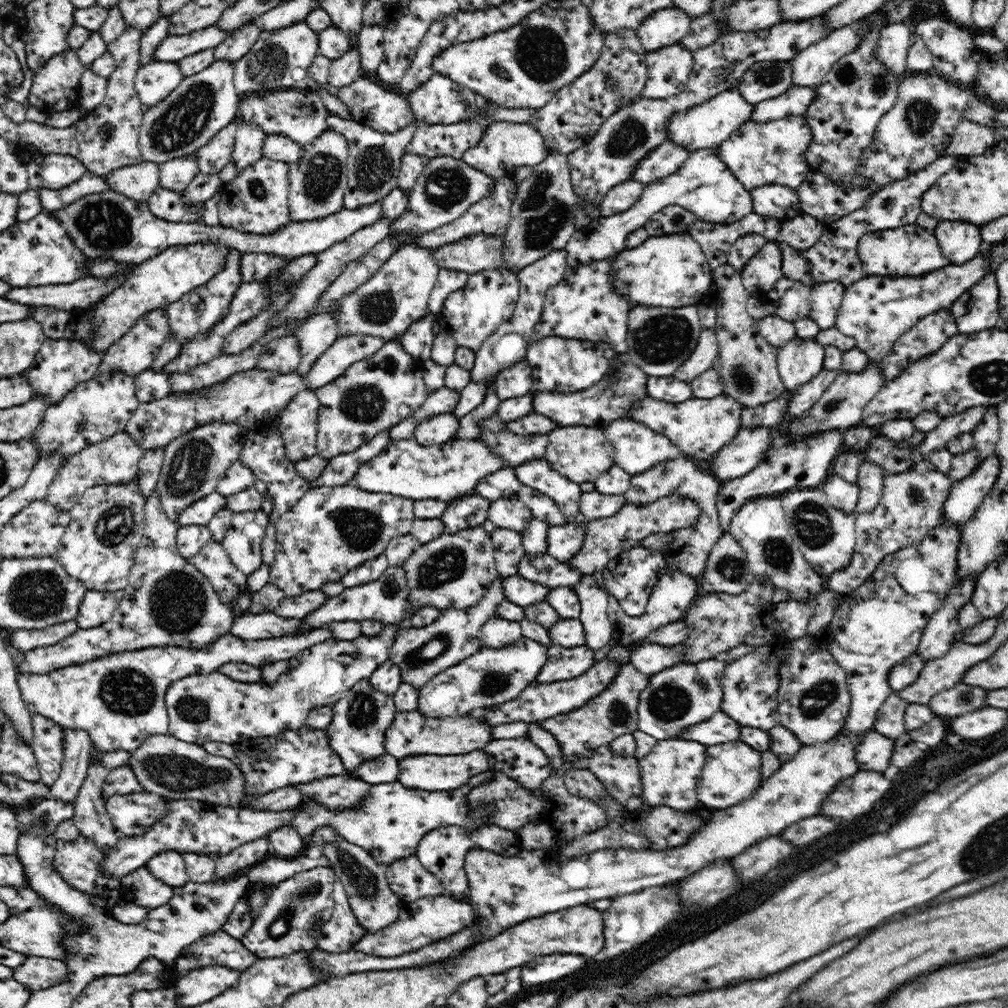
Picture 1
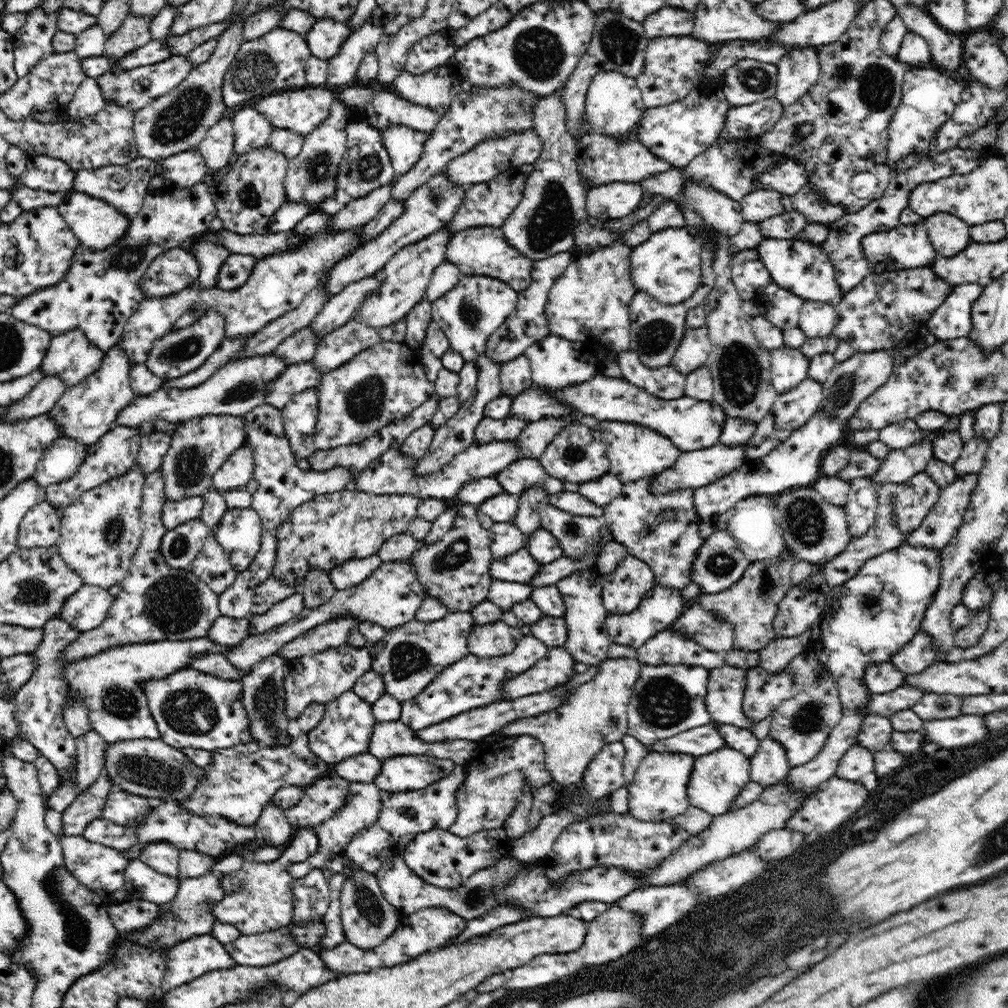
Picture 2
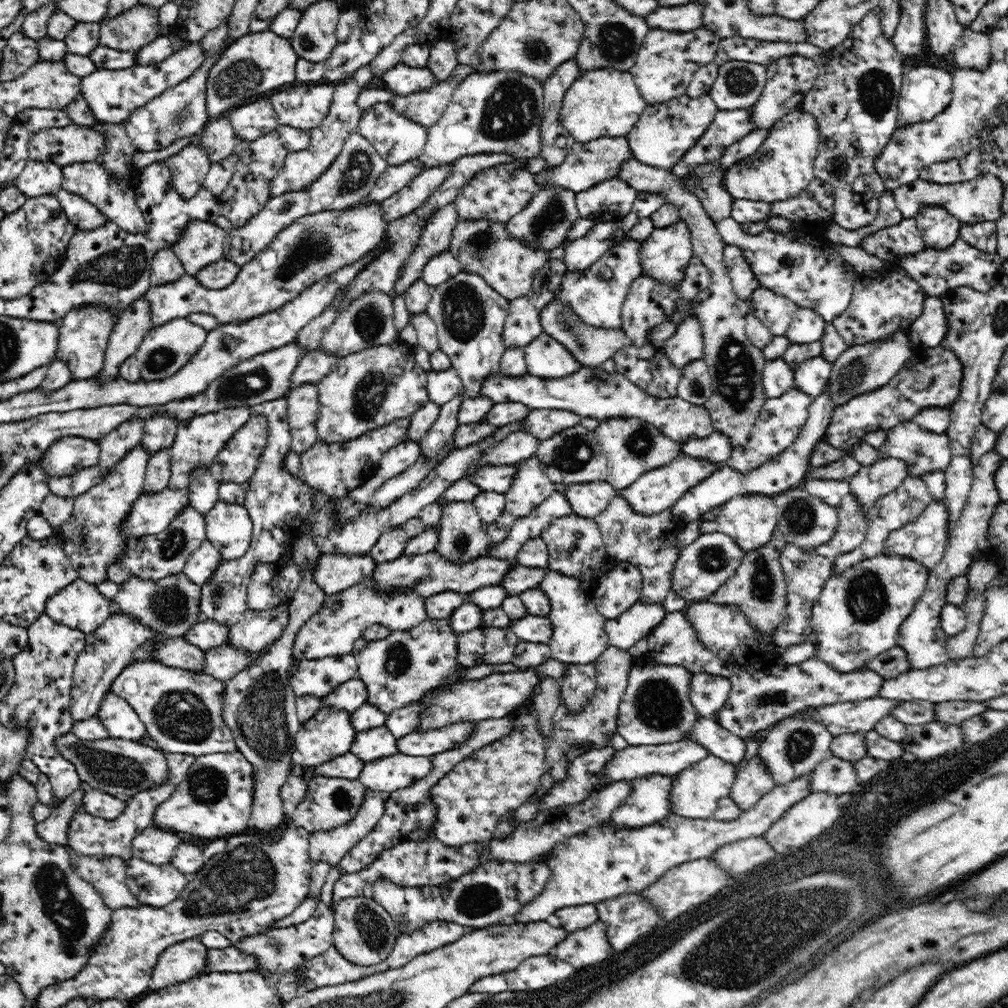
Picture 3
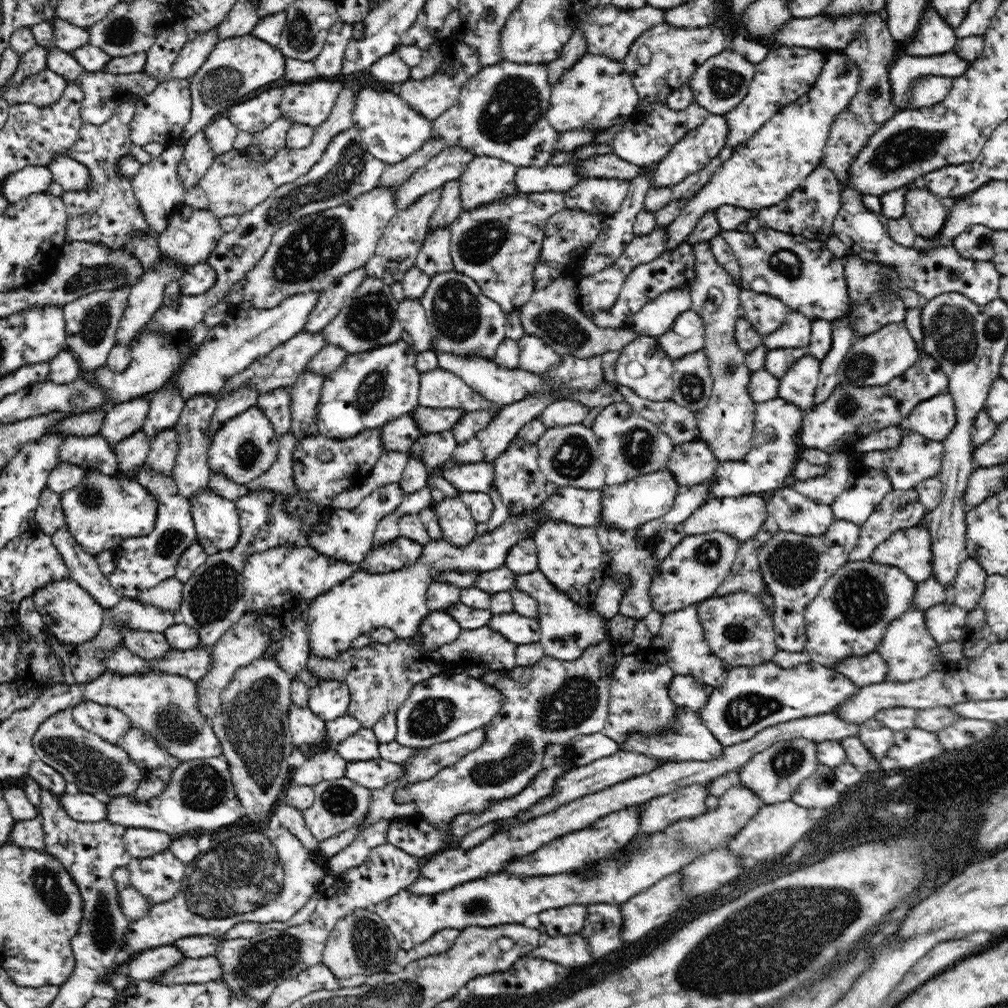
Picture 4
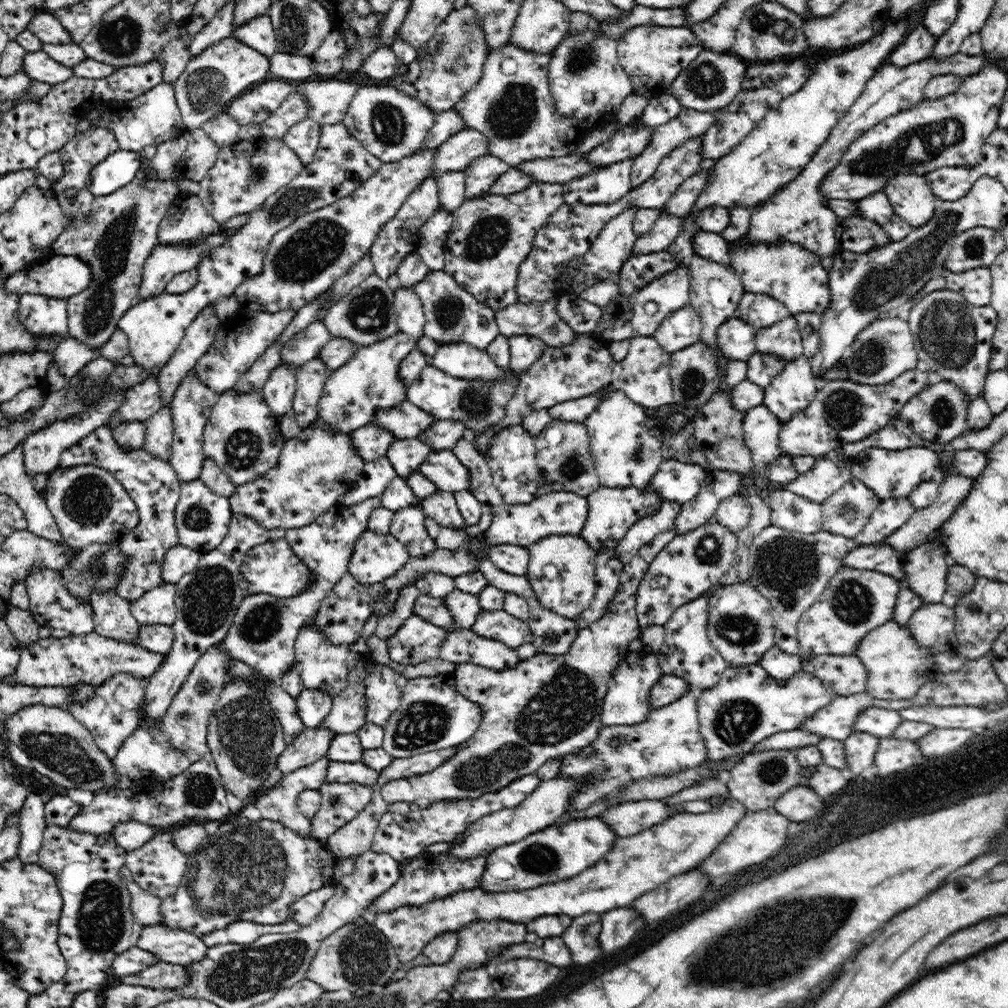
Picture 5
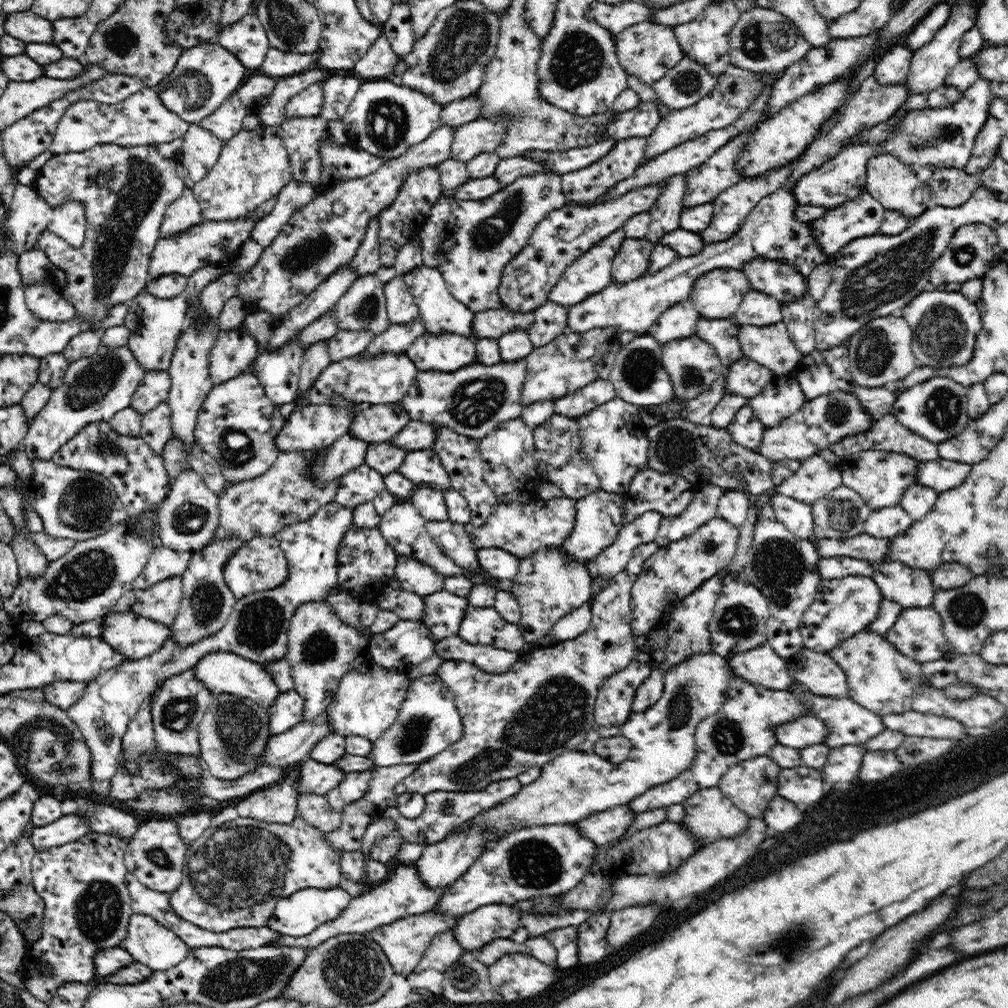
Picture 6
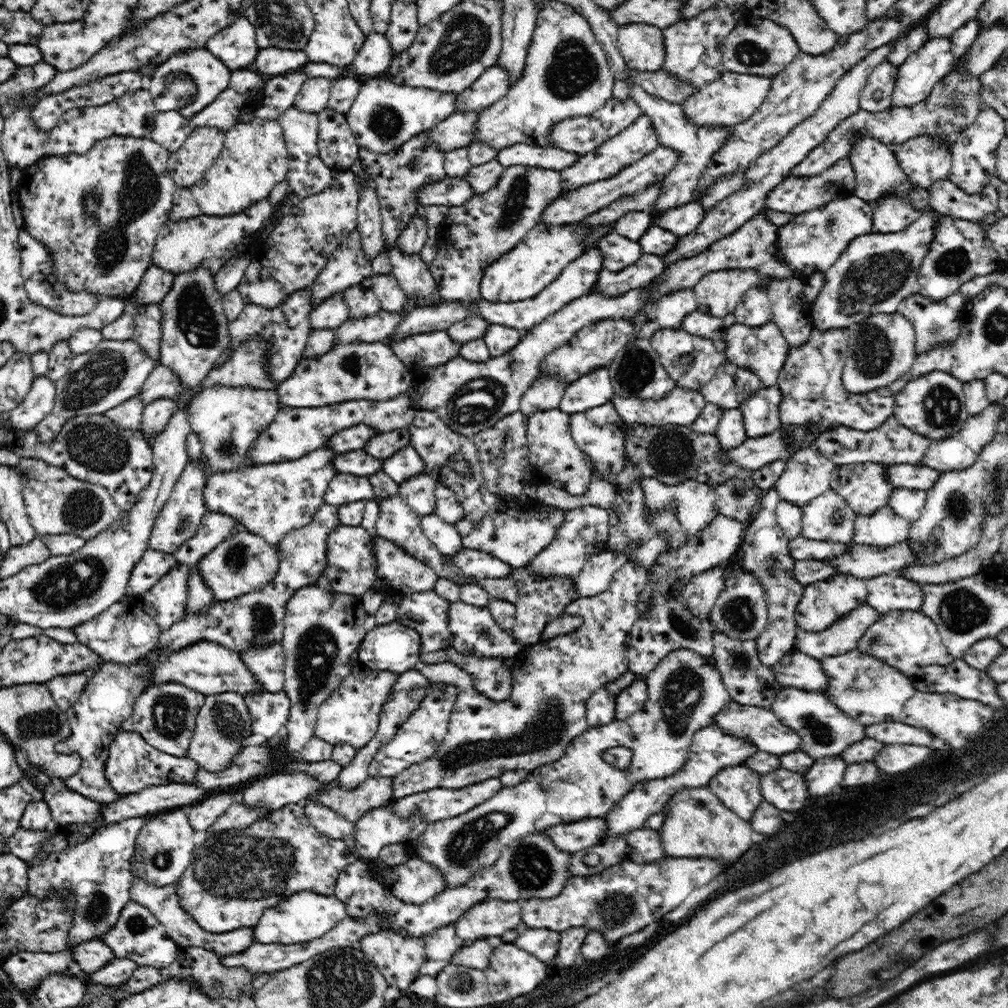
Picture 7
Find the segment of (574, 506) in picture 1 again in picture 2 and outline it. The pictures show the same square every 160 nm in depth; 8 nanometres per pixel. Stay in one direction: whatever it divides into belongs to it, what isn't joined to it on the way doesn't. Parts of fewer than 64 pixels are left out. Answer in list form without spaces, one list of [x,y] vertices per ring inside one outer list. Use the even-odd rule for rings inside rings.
[[[523,457],[508,465],[508,468],[494,474],[494,479],[502,485],[502,490],[517,496],[530,486],[541,486],[548,495],[556,492],[577,492],[576,482],[563,482],[550,476],[538,459]]]

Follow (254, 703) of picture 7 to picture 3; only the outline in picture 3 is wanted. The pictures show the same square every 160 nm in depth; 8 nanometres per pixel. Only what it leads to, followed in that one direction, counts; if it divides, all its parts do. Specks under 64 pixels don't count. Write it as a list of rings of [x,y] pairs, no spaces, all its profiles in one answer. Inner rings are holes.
[[[358,676],[334,687],[332,692],[320,698],[321,707],[328,707],[336,711],[348,713],[354,712],[356,708],[366,703],[366,689],[364,683],[358,680]]]

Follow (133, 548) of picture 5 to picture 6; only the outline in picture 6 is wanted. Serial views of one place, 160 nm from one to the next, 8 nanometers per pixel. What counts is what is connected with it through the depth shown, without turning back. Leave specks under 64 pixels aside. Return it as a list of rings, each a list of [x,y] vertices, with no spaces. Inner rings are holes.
[[[102,420],[84,424],[84,428],[80,428],[52,454],[51,460],[62,467],[98,473],[110,479],[118,500],[131,518],[136,518],[150,508],[157,510],[170,492],[171,486],[162,457],[141,436],[120,434],[109,422]]]

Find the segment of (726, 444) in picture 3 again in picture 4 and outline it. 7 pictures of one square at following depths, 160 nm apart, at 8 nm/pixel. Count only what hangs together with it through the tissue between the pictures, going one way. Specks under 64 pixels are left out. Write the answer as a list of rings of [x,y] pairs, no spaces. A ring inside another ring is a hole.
[[[692,440],[673,447],[664,468],[676,479],[679,487],[693,487],[708,481],[720,462],[706,443]]]

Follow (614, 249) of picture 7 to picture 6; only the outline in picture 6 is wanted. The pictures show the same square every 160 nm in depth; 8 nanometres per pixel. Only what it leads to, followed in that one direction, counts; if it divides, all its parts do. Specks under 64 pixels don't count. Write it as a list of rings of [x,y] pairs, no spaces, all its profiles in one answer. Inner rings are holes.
[[[626,238],[612,262],[613,280],[624,283],[642,277],[653,249],[654,244],[647,239]]]

